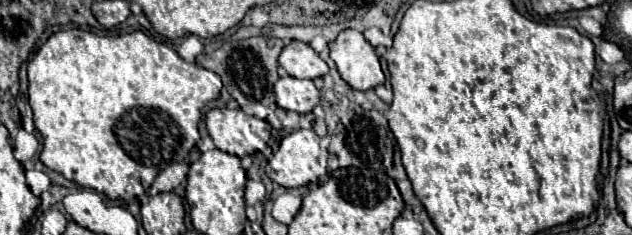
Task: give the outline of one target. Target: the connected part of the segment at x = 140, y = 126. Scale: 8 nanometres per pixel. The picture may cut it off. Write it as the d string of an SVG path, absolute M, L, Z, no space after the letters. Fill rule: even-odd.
M82 29L58 31L54 35L50 35L50 39L38 49L34 59L28 63L28 103L34 111L34 125L42 137L40 161L46 167L50 167L52 171L64 175L66 179L70 179L82 187L94 189L98 193L104 193L110 201L116 201L116 199L128 201L139 197L146 192L145 189L150 187L150 183L154 181L154 177L162 169L166 169L172 163L180 163L188 155L188 151L196 145L196 141L200 139L198 123L202 117L202 109L220 95L220 89L222 89L222 81L214 71L208 71L204 67L190 65L190 63L182 61L174 49L170 49L162 43L156 43L154 39L144 35L142 31L134 31L128 35L114 35L114 37L96 35L90 31L82 31Z

